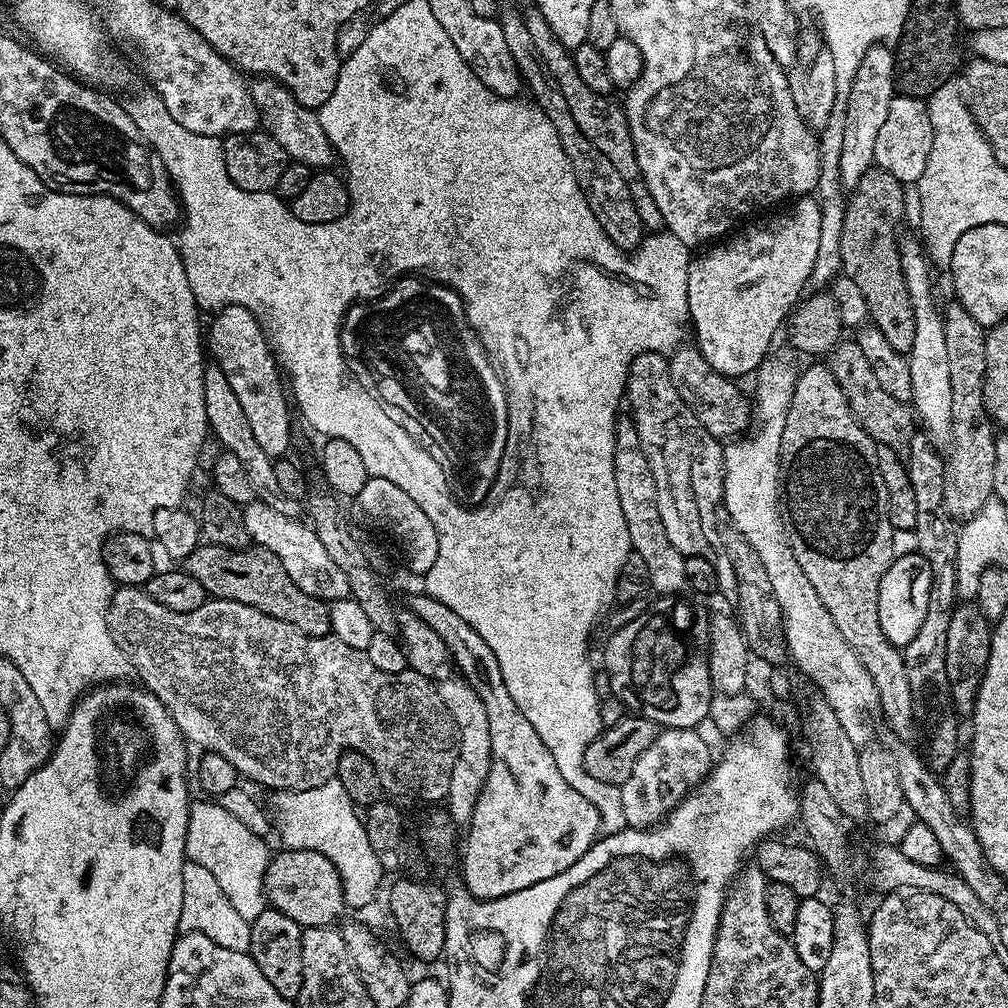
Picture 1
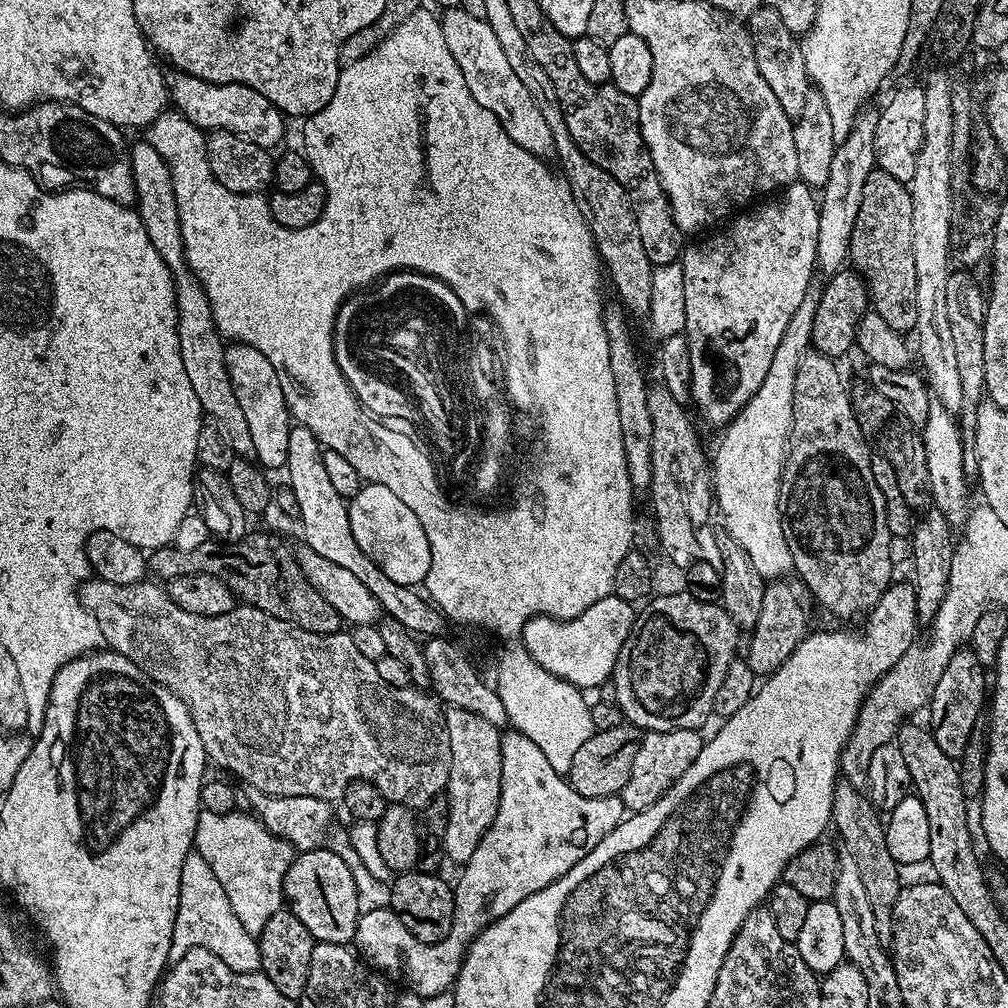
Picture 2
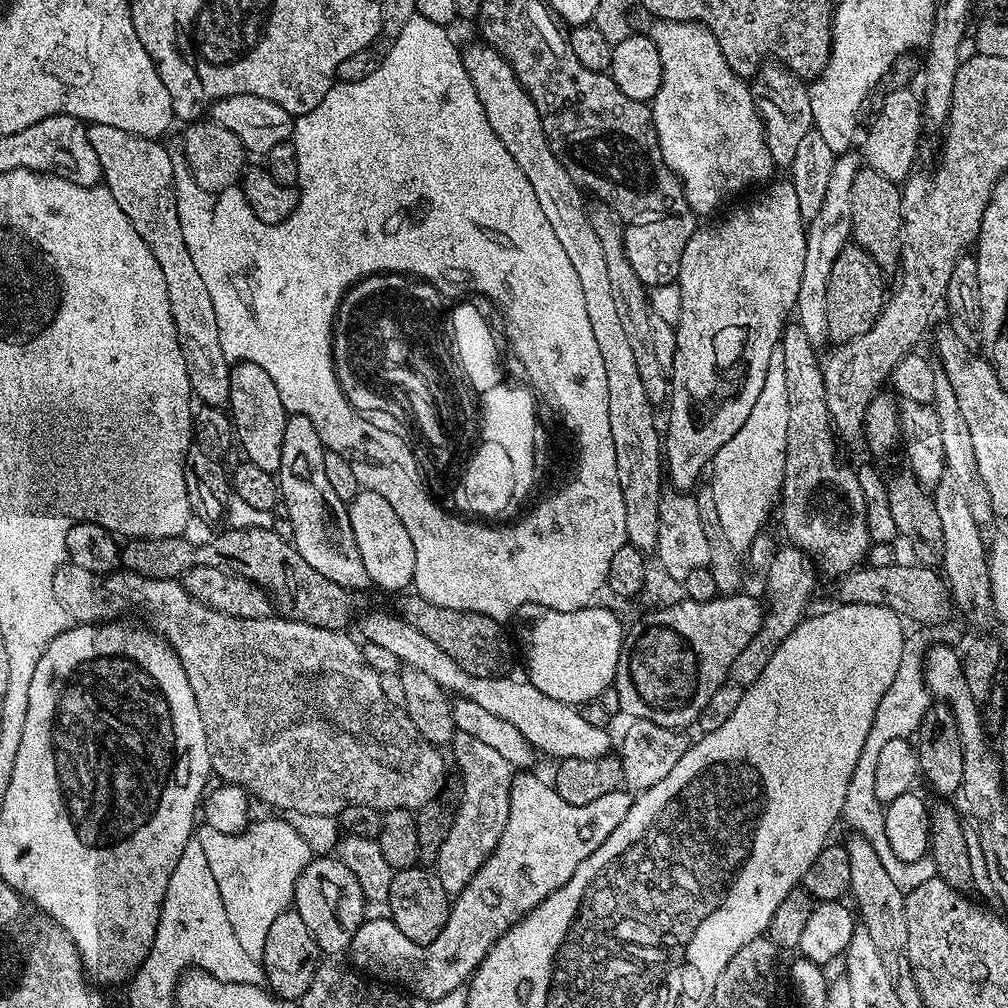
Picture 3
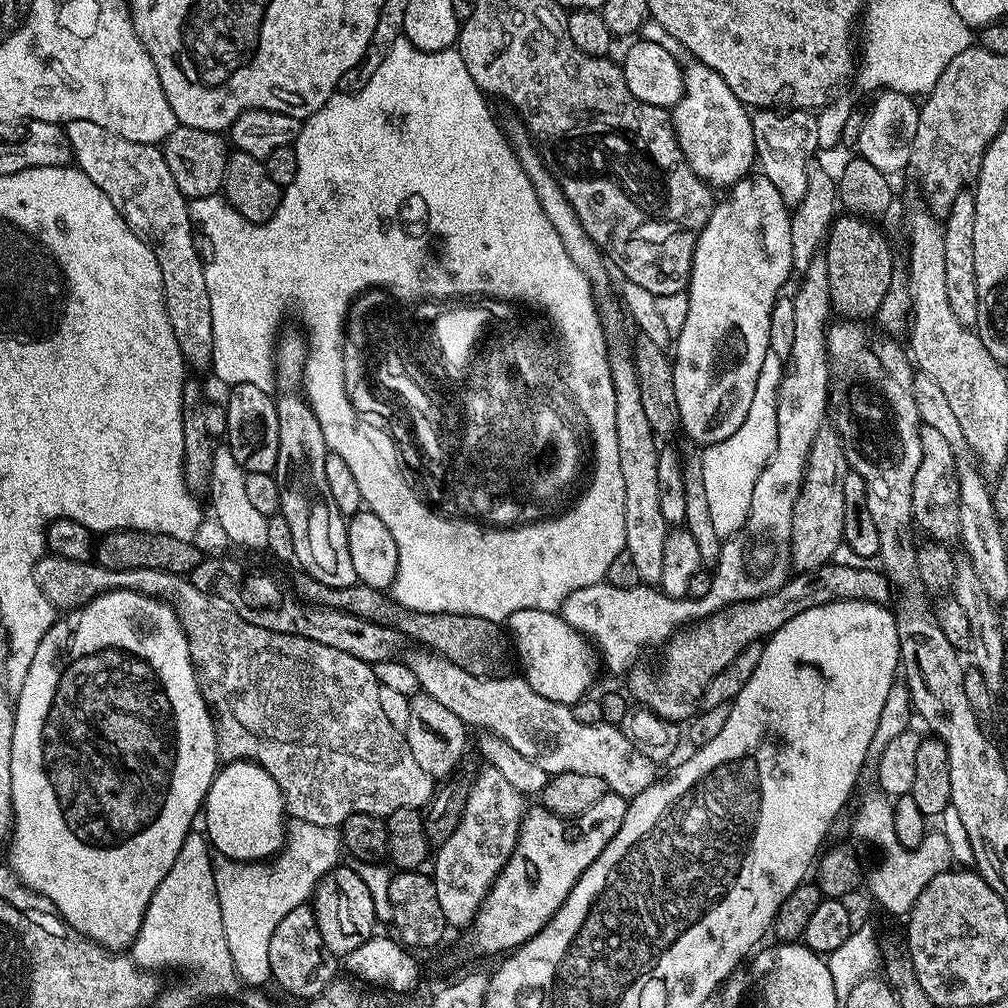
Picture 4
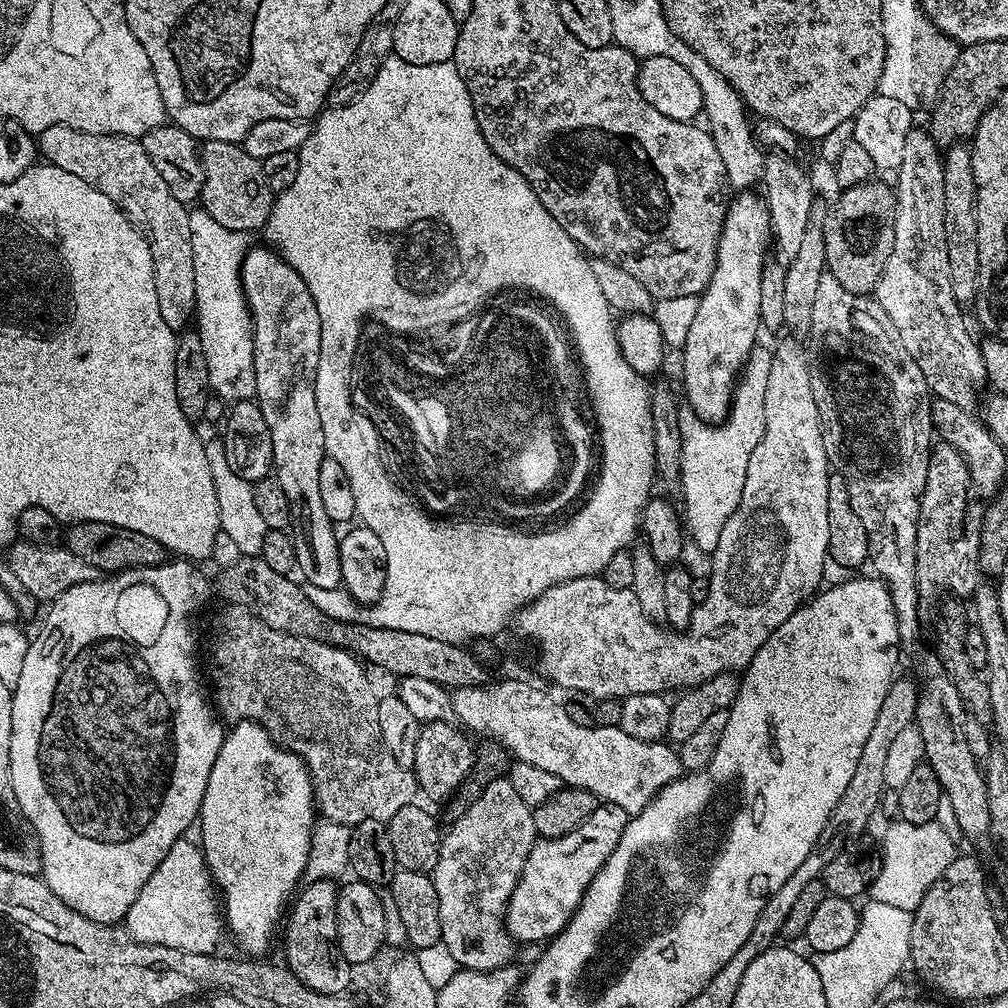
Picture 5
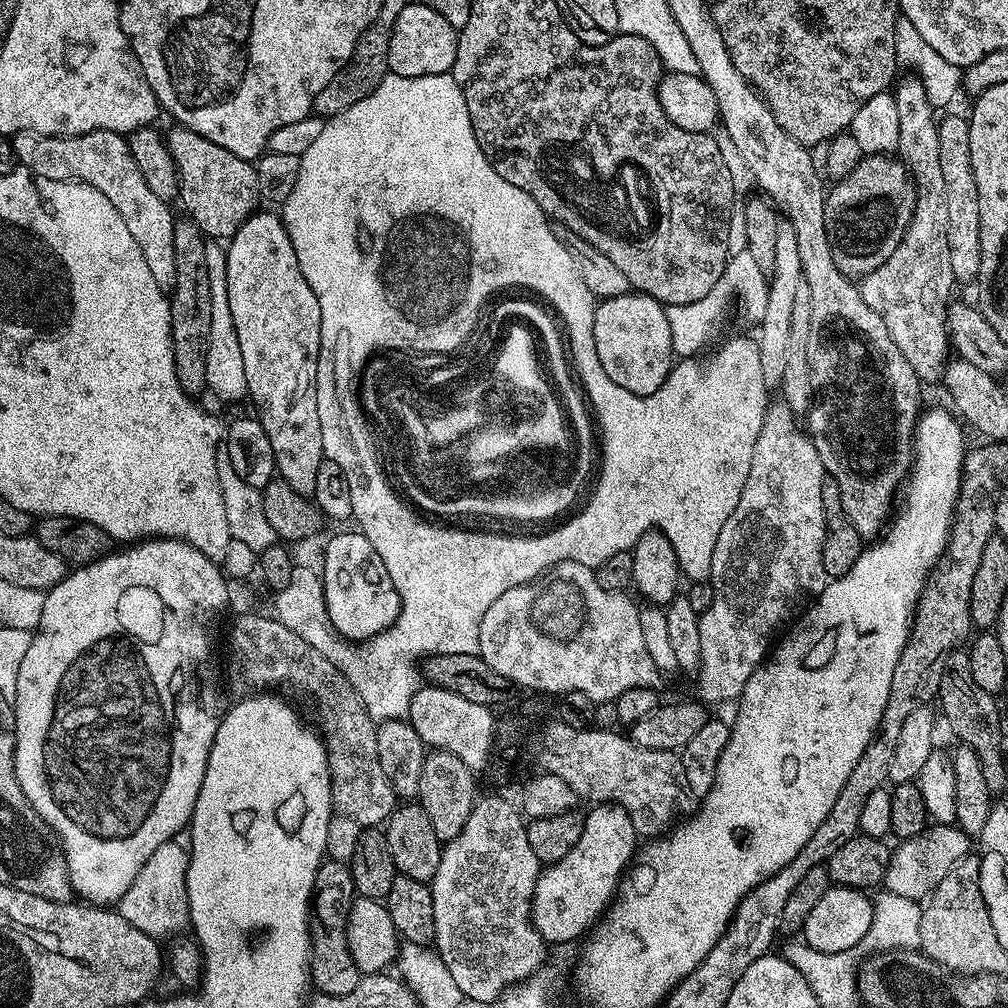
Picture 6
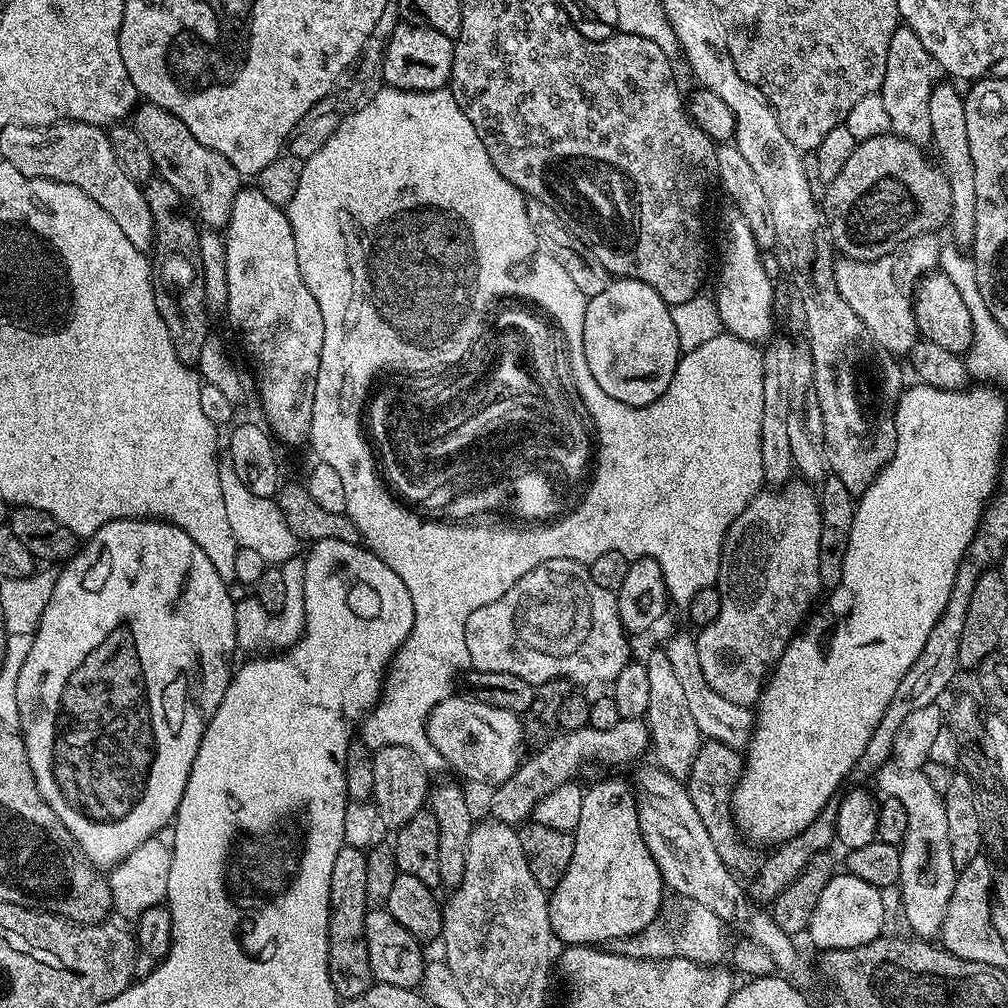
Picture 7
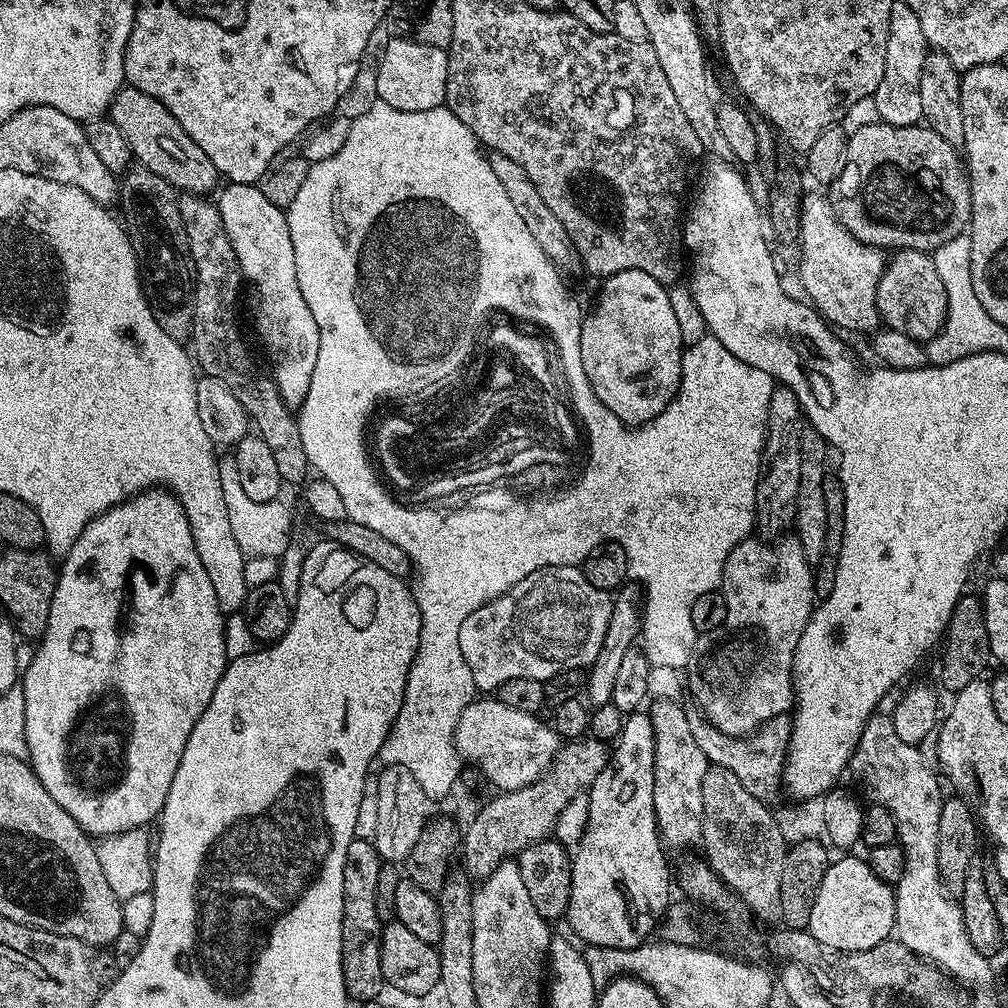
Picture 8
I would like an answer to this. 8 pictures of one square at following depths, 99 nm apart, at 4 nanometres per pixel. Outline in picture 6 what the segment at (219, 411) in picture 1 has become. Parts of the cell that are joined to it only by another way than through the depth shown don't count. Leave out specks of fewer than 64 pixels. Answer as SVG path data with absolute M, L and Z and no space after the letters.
M18 132L11 137L10 152L16 156L21 165L33 176L50 178L51 180L67 180L70 173L79 183L94 186L94 190L102 190L106 198L122 214L122 222L130 229L134 242L138 242L138 250L146 258L146 266L150 266L150 274L154 274L154 282L162 286L176 283L176 267L174 266L174 215L169 201L158 198L150 186L146 186L146 178L142 178L142 170L128 153L127 139L119 132L87 132L81 136L38 136L35 132Z

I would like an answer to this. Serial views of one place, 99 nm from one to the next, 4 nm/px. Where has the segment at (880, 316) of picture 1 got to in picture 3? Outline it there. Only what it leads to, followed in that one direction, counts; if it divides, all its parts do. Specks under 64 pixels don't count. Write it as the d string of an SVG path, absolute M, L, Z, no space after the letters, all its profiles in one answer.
M867 166L861 167L858 178L854 178L852 240L888 274L895 273L900 266L900 236L904 233L901 191L897 181L882 178L882 174Z

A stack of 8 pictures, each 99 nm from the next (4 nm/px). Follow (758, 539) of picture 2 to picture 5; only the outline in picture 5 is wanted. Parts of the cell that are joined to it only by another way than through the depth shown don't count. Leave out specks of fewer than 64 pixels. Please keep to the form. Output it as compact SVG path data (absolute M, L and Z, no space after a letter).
M771 347L753 348L737 379L727 420L718 424L706 424L690 410L680 413L680 434L684 442L682 519L691 543L693 540L704 554L711 554L718 546L722 526L726 526L730 514L734 514L742 498L742 486L746 482L746 466L750 466L750 454L754 454L754 446L762 442L766 426L766 382L770 378L773 359L774 352Z

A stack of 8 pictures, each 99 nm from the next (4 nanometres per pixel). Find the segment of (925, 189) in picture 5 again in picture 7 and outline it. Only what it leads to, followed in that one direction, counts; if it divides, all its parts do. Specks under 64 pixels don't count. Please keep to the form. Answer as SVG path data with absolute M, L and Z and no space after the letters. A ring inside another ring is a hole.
M901 26L894 30L894 38L890 38L890 50L886 50L886 78L882 82L879 93L882 102L886 102L886 115L890 118L891 135L900 136L912 144L921 146L931 145L932 131L930 130L930 94L937 83L938 65L936 59L922 46L922 38L914 34L914 30ZM919 232L877 260L835 261L838 294L866 322L866 330L870 330L874 342L890 353L907 354L916 344L918 333L912 302L918 281L939 265L942 241L938 237L936 232Z

